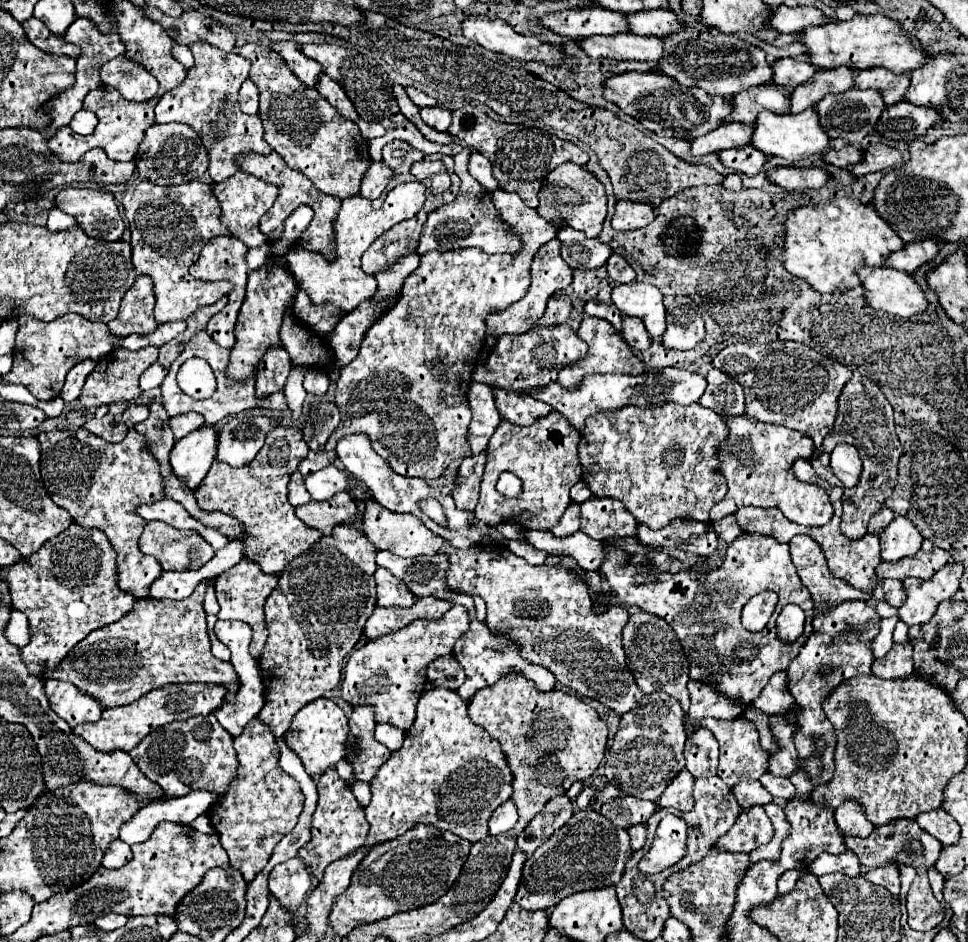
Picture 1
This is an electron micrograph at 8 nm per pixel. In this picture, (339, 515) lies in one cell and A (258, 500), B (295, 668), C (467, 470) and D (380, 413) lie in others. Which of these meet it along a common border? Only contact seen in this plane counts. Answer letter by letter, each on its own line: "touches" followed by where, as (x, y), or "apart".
A: touches (306, 523)
B: touches (334, 527)
C: apart
D: apart

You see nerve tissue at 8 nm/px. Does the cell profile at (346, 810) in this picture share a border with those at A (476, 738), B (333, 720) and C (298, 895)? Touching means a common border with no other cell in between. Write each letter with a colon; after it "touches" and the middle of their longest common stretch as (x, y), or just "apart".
A: touches (369, 826)
B: touches (324, 771)
C: touches (304, 862)

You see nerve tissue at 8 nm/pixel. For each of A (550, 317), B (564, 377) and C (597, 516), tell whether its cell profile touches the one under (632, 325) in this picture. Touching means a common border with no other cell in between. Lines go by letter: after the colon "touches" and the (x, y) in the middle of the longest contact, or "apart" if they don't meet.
A: apart
B: touches (625, 341)
C: apart

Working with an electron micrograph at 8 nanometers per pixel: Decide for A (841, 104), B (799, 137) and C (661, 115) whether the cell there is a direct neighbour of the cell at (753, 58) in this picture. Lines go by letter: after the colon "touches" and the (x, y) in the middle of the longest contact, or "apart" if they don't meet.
A: apart
B: apart
C: touches (691, 86)

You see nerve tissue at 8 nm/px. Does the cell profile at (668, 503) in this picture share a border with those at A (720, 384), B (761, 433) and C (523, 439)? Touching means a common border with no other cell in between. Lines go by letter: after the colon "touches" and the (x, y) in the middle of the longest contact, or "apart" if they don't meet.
A: touches (712, 410)
B: touches (718, 470)
C: touches (578, 455)

